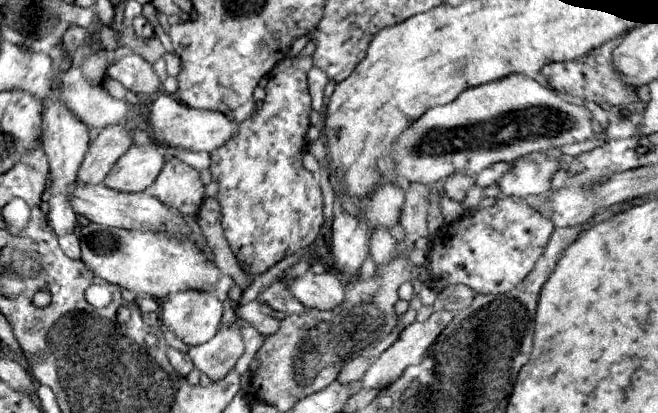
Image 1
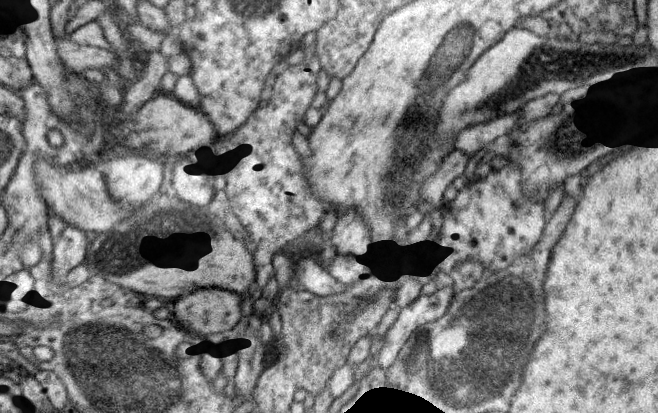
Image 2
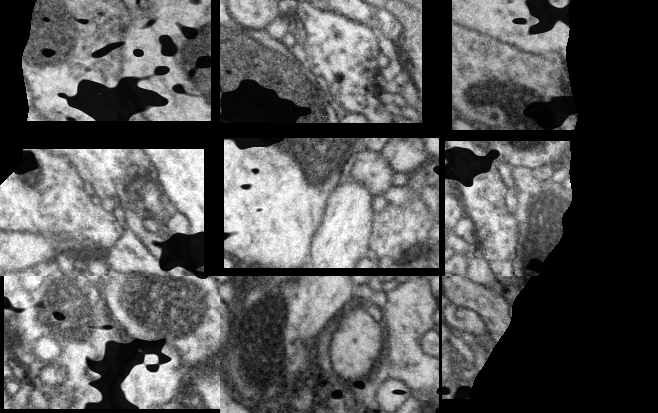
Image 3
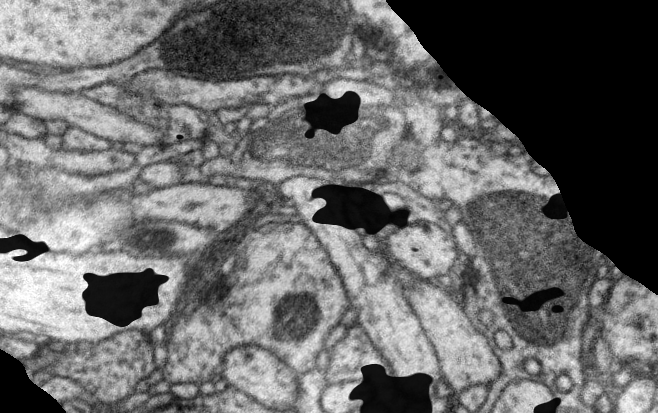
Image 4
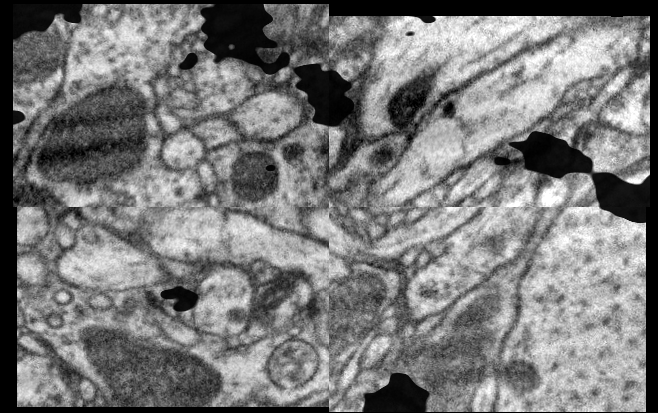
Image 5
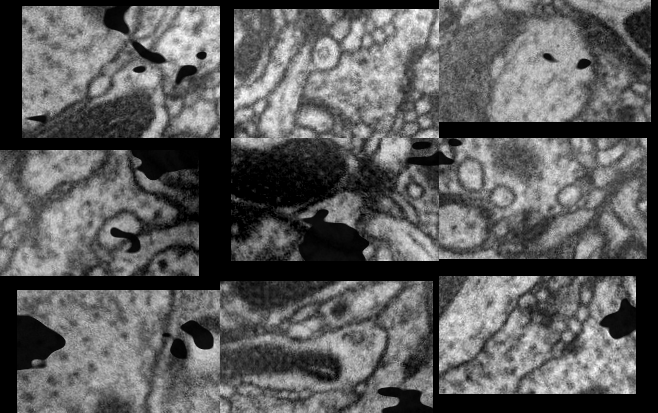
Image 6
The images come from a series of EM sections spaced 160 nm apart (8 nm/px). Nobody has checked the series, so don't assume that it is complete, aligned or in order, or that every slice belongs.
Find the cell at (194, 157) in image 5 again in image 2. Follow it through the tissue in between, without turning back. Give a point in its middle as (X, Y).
(133, 179)

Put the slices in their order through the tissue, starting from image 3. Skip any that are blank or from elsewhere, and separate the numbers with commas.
3, 6, 2, 1, 4, 5

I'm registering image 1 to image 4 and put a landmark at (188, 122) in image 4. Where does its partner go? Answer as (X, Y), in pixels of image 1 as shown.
(459, 265)

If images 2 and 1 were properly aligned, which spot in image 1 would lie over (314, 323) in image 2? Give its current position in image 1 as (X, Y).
(291, 348)

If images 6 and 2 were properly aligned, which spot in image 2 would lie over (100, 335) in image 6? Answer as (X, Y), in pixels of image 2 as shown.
(581, 373)

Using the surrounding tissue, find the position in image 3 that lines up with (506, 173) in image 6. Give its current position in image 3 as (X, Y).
(391, 400)

